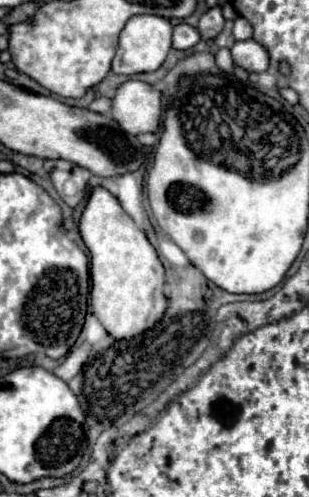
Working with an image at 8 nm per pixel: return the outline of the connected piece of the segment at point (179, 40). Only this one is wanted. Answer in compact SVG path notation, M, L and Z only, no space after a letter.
M179 24L175 30L173 30L173 48L177 50L189 50L193 48L197 42L199 42L199 32L187 24Z

